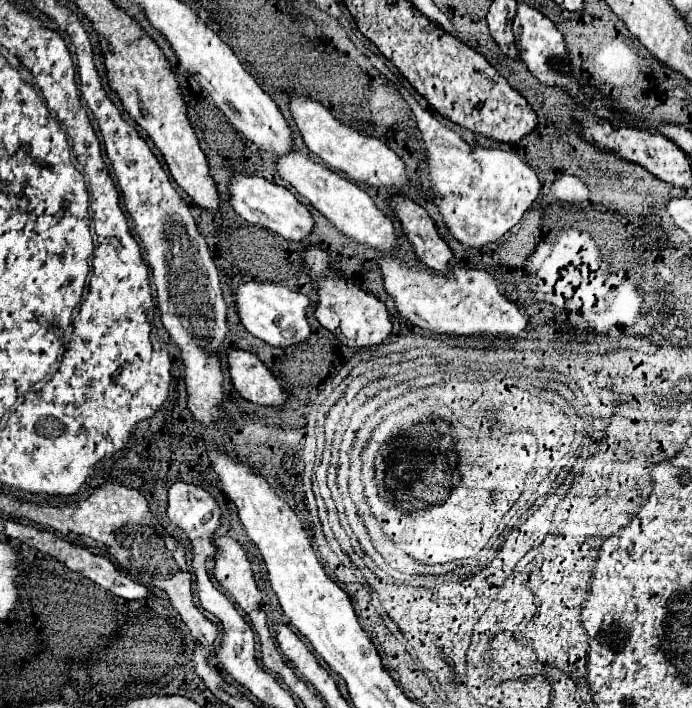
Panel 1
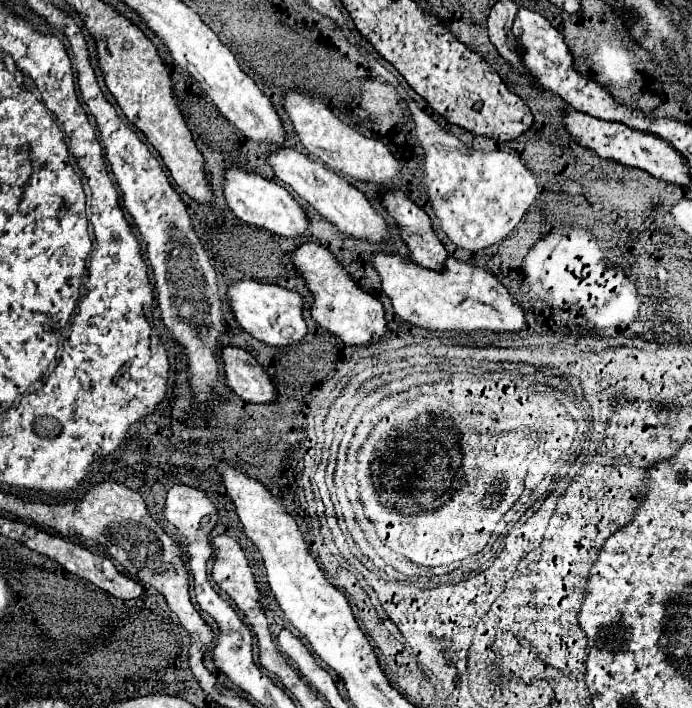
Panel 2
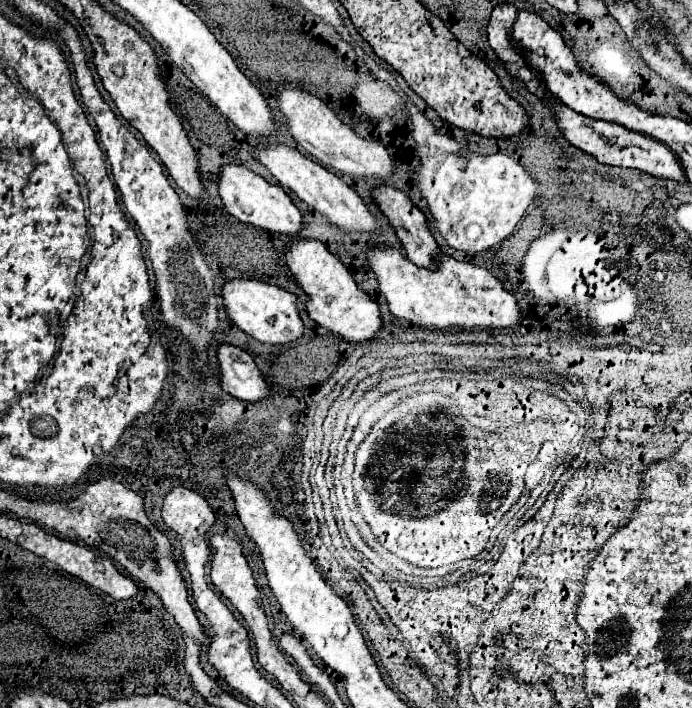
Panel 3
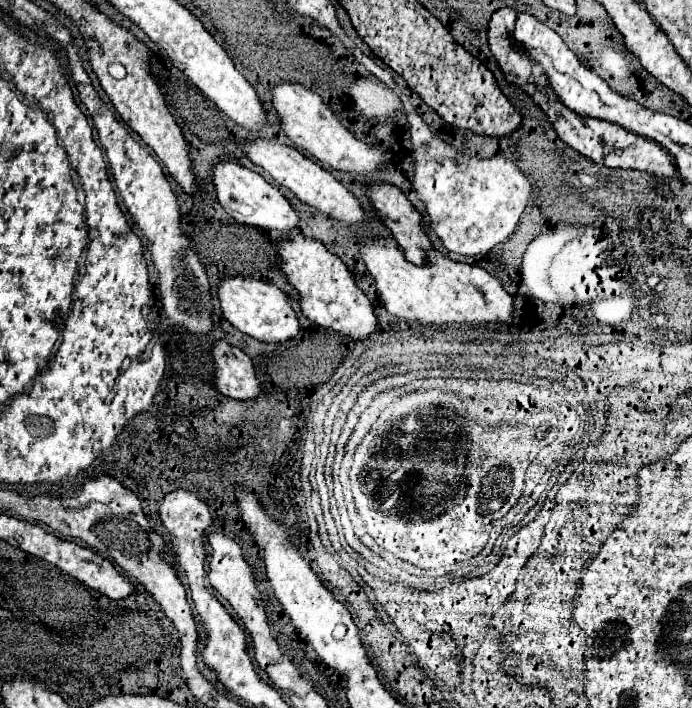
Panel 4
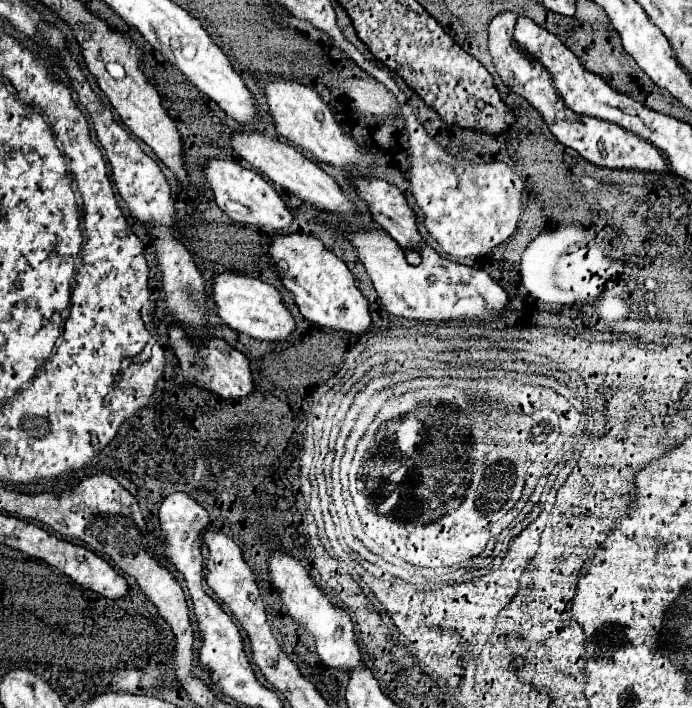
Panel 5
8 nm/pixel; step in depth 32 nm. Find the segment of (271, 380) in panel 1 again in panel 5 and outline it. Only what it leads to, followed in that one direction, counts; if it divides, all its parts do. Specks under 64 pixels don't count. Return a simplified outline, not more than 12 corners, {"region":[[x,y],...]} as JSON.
{"region":[[182,328],[168,330],[178,384],[222,398],[254,392],[250,360],[212,338],[196,350]]}

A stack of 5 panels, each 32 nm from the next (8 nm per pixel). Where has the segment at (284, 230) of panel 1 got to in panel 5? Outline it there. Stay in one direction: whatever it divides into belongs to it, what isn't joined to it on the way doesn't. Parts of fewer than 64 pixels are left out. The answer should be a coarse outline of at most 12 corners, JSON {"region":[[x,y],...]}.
{"region":[[204,168],[216,204],[242,224],[286,230],[294,212],[260,174]]}

